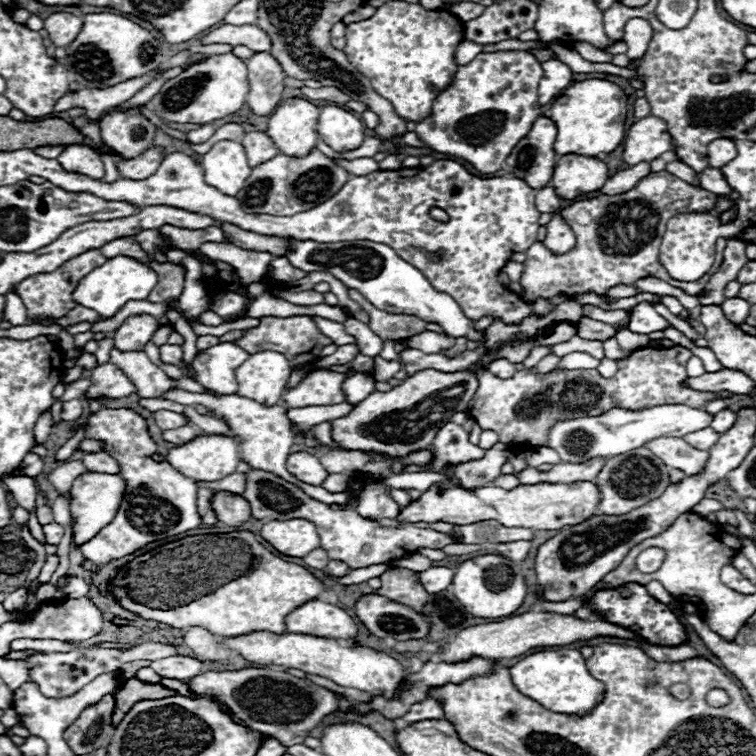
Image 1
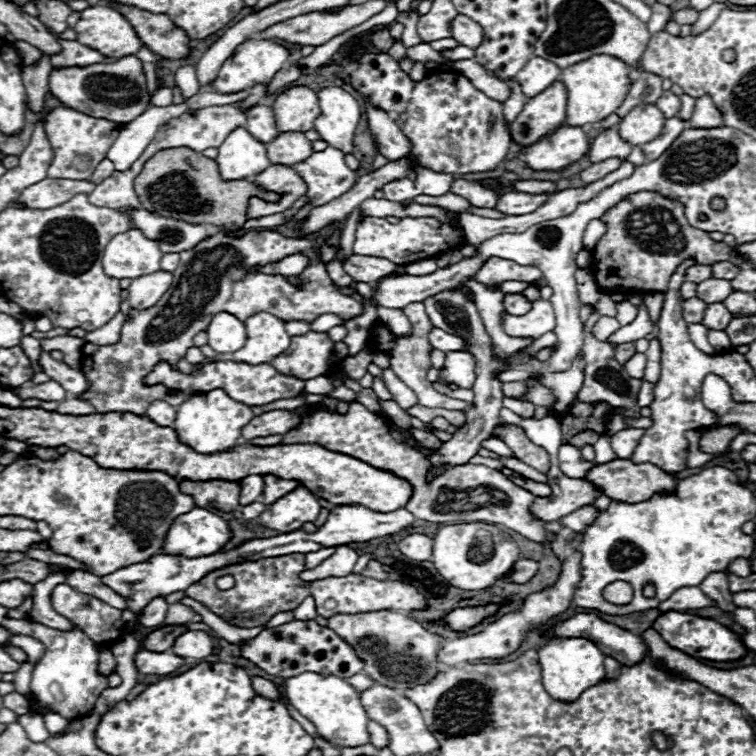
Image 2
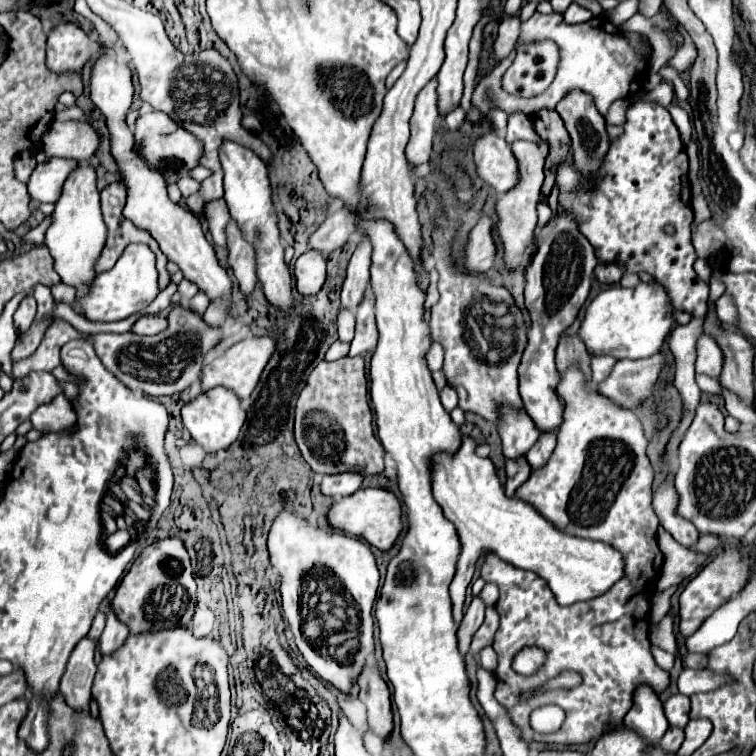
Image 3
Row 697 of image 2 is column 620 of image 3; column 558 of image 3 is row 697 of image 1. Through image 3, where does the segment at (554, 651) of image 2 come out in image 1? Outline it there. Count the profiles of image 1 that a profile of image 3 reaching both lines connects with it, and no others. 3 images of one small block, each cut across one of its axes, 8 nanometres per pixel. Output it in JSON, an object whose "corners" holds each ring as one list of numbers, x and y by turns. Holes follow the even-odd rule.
{"corners":[[562,648,558,652,530,654,524,660,520,660,518,664,514,664,510,668,510,674,512,674,516,688,524,696,540,702,544,708,558,712,558,714,586,716,604,698,604,684,588,672,586,658,580,654,580,650]]}

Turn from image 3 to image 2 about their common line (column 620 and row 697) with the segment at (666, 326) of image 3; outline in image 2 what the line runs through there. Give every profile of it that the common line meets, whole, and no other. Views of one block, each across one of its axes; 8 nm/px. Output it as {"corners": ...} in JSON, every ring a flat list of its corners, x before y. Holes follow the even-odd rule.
{"corners":[[304,672,304,674,288,678,284,682,284,688,286,688,288,702,302,716,306,716,310,722,314,722,318,736,326,738,328,742,338,738,338,742,334,742,334,746,362,746,362,744,370,742,368,730,366,730,366,724,368,724,366,710,360,704,358,692,344,678,322,676,316,672]]}

